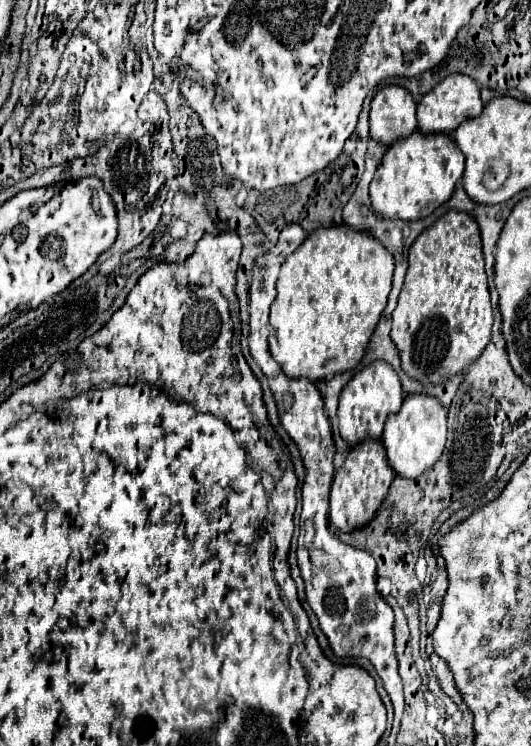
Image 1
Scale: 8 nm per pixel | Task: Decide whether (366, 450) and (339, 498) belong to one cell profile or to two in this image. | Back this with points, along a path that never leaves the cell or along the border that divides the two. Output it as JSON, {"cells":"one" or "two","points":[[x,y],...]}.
{"cells":"one","points":[[356,475]]}

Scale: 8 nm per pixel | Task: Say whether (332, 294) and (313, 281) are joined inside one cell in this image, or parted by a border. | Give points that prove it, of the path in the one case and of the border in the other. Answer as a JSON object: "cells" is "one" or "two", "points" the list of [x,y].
{"cells":"one","points":[[332,291]]}

